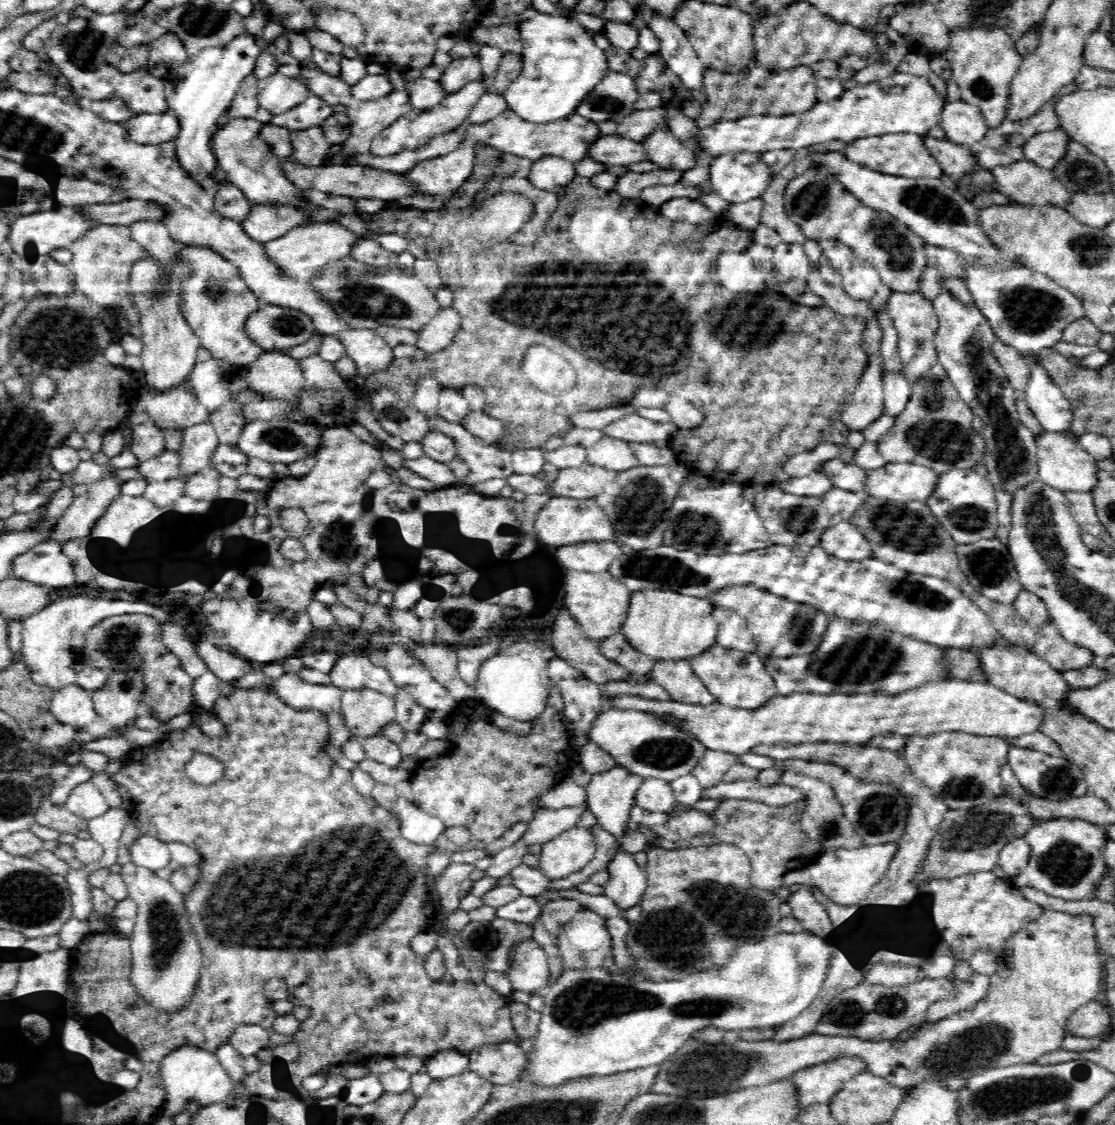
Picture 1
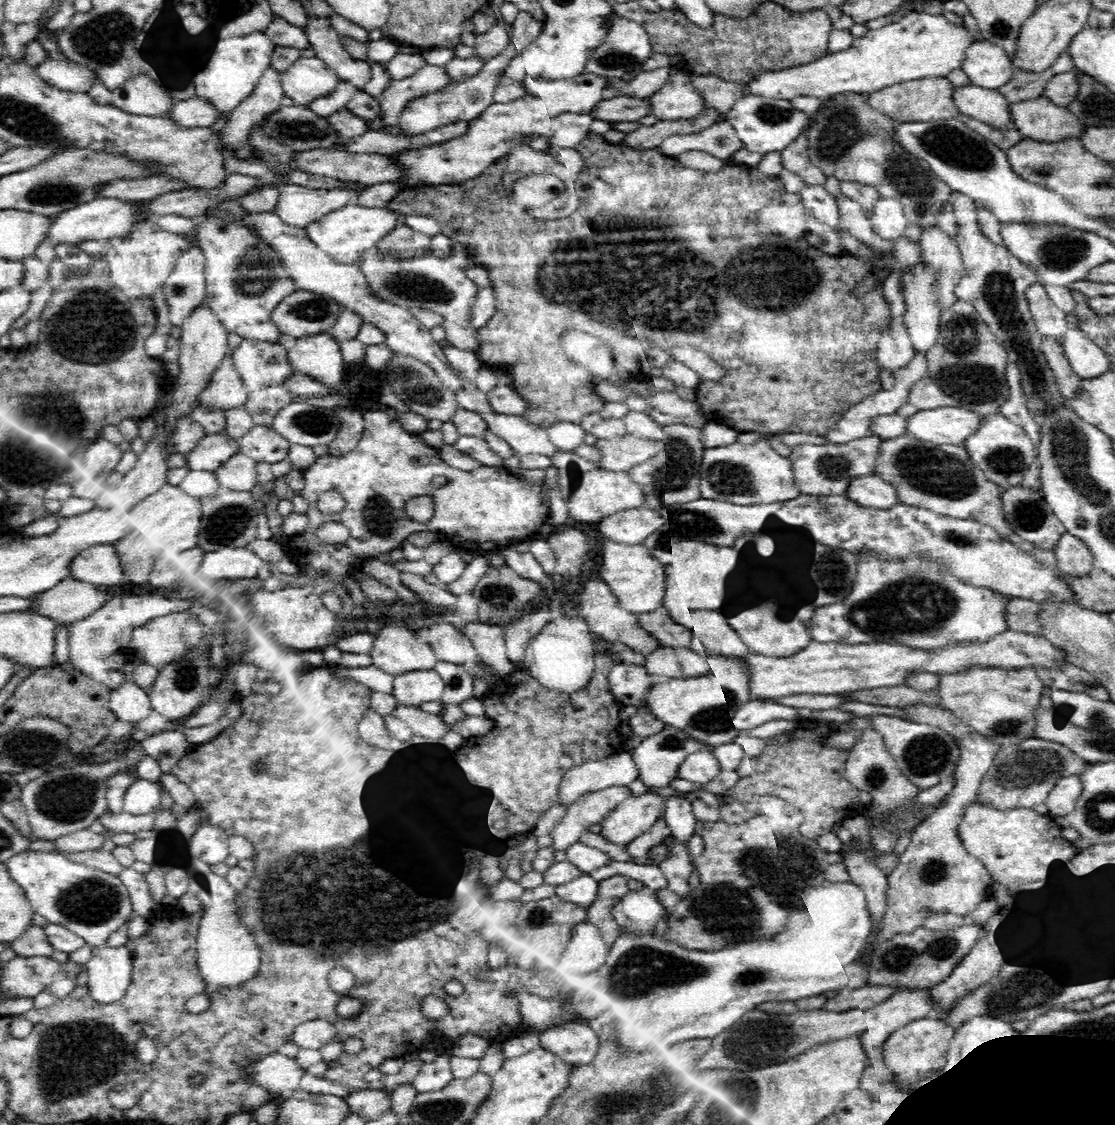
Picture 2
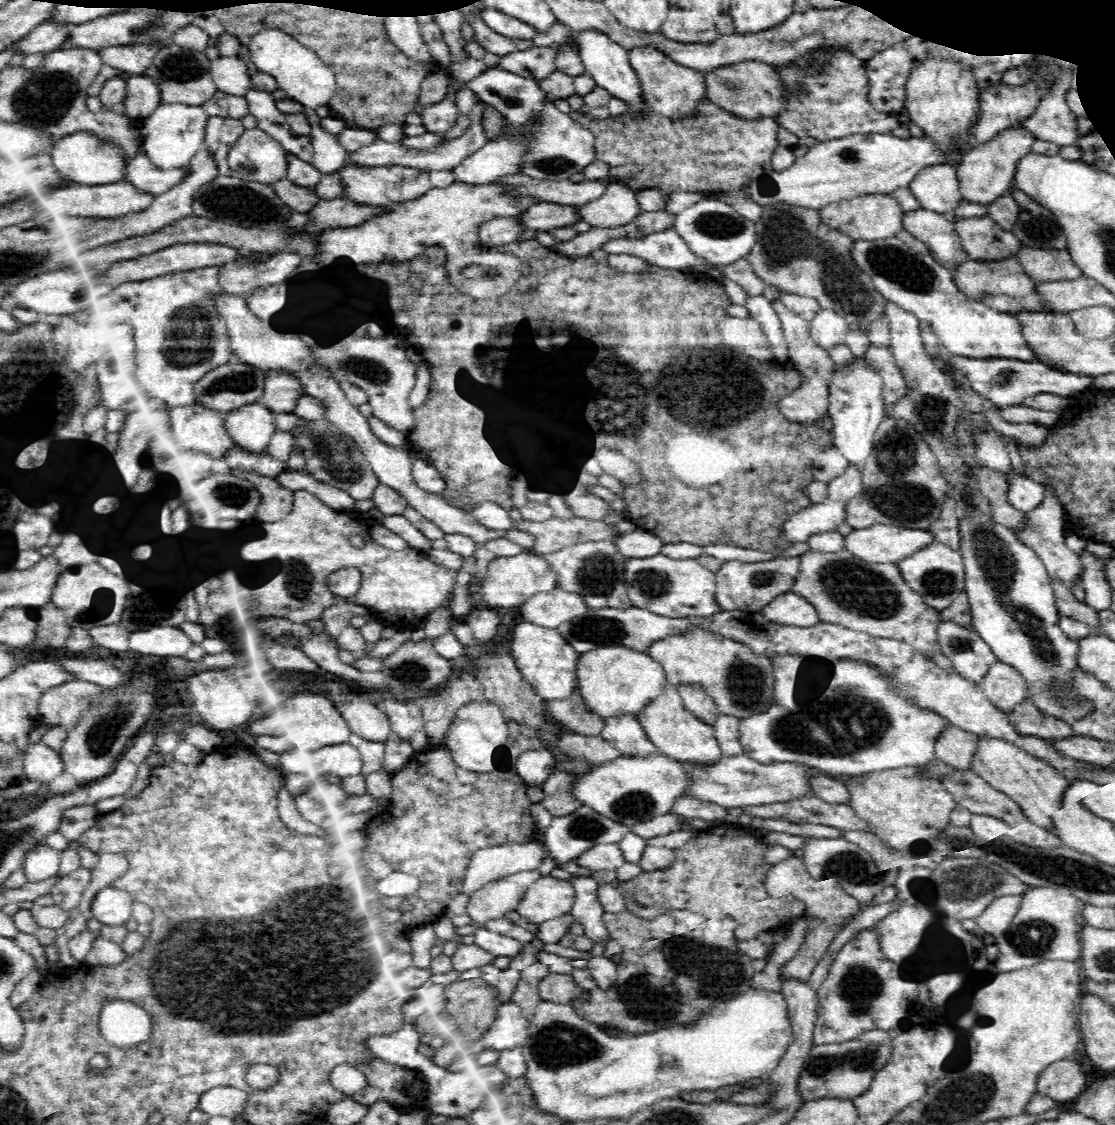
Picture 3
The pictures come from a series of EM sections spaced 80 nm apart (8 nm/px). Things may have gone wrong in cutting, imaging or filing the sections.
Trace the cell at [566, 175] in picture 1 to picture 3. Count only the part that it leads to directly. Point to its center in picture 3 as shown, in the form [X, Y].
[502, 232]

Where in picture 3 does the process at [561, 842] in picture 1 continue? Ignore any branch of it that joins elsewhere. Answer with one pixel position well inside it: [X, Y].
[548, 898]

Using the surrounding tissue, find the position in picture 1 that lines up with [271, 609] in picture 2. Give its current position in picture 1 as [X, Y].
[230, 622]

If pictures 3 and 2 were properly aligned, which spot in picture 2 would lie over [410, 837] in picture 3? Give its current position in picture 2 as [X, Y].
[501, 756]

